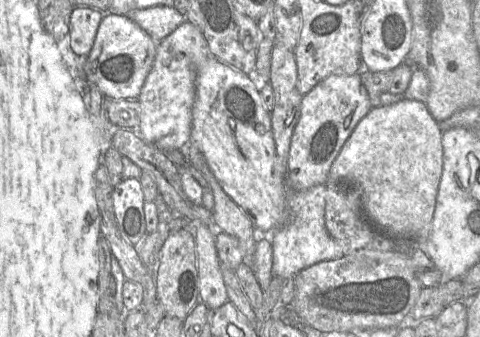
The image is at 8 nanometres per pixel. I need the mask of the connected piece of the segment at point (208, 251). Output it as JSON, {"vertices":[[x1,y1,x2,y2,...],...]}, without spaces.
{"vertices":[[183,220,186,232,191,233,195,241,197,273,199,277,199,302,204,303,211,311,215,311,228,301,224,285,221,262,218,258,215,247,215,234,212,234,207,225,200,220]]}

